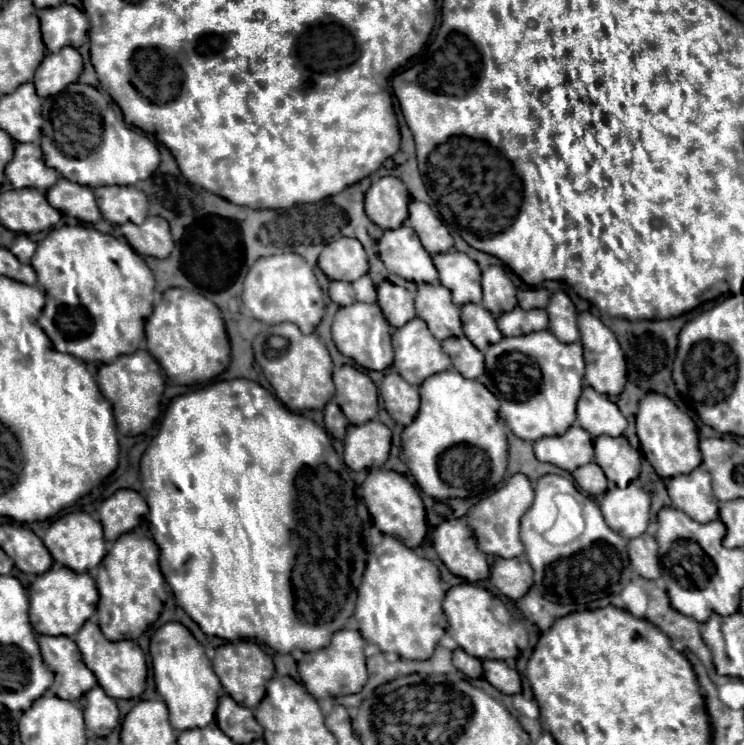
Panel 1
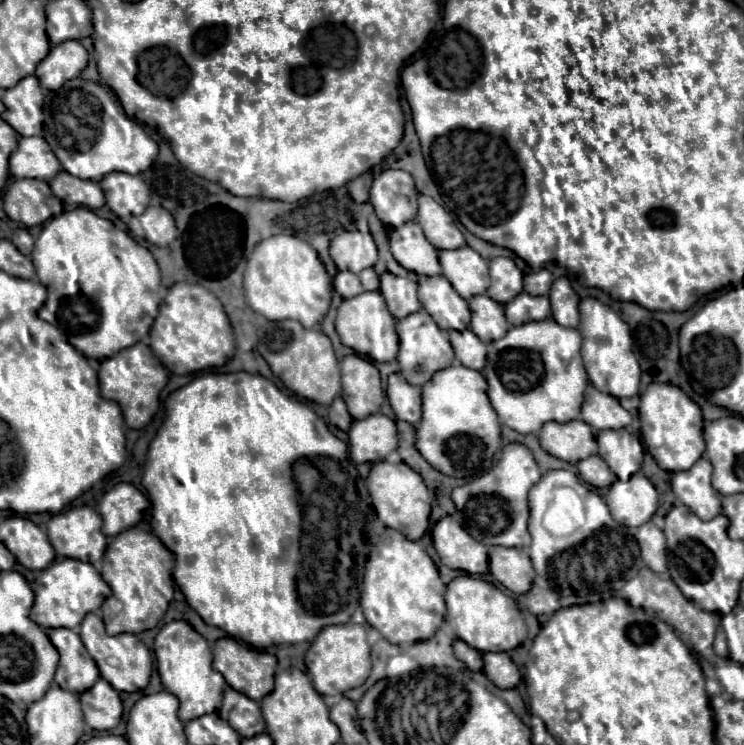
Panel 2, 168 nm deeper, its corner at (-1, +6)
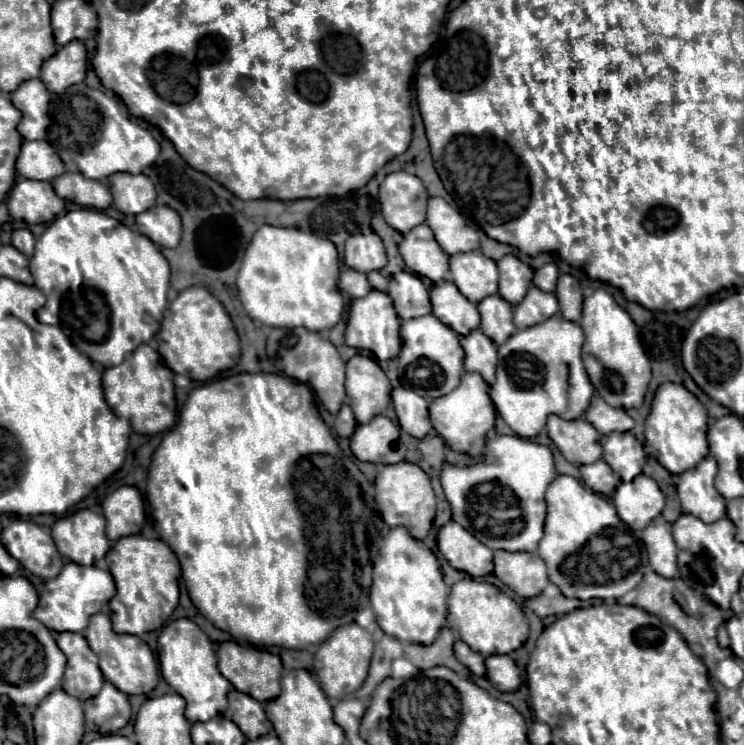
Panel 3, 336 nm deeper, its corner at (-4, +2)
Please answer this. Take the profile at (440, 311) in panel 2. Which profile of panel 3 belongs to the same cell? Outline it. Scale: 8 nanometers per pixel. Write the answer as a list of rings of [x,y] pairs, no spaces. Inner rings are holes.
[[[440,282],[432,286],[432,314],[440,318],[458,334],[468,334],[480,326],[476,304],[468,302],[454,282]]]

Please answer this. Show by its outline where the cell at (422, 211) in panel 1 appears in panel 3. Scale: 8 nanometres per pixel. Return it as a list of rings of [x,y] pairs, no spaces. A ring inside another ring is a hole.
[[[444,198],[428,200],[428,226],[436,234],[436,242],[446,254],[480,250],[478,232],[466,224],[462,214],[454,210]]]

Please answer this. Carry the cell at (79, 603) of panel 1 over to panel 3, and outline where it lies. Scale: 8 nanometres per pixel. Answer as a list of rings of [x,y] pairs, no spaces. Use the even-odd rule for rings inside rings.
[[[68,562],[62,572],[52,578],[44,581],[37,586],[39,596],[38,608],[33,612],[34,618],[44,622],[50,630],[56,632],[82,632],[88,626],[88,618],[100,610],[112,600],[116,594],[112,574],[108,570],[100,570],[96,566],[80,566],[74,562]]]

